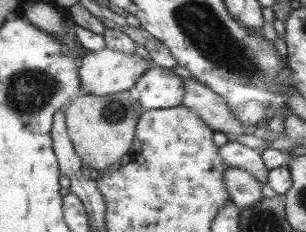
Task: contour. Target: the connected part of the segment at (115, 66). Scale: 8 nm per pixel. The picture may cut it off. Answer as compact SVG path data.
M105 47L79 59L79 92L95 96L129 91L151 62L135 52L125 54Z

